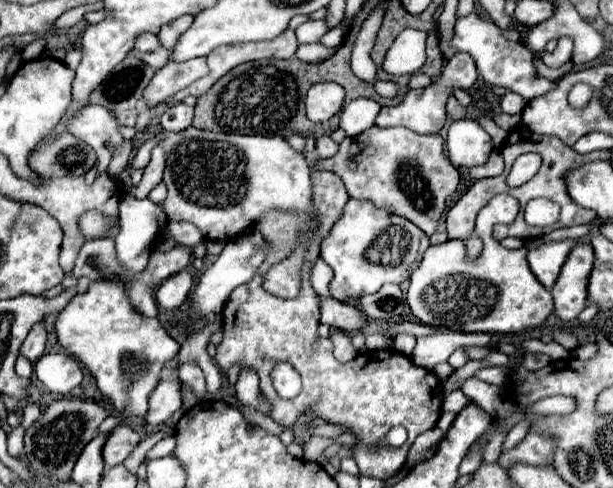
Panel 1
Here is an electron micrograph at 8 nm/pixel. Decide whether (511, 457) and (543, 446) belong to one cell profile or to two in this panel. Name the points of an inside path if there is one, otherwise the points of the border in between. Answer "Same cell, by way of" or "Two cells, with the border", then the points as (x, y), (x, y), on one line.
Same cell, by way of (536, 440)

